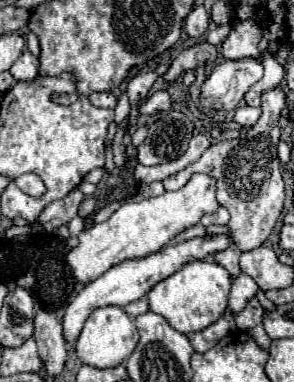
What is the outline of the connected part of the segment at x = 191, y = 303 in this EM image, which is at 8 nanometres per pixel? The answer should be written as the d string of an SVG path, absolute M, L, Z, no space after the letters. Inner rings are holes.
M193 261L171 277L159 281L149 293L149 309L163 315L179 333L195 333L213 325L227 311L227 297L231 291L231 275L215 261Z

